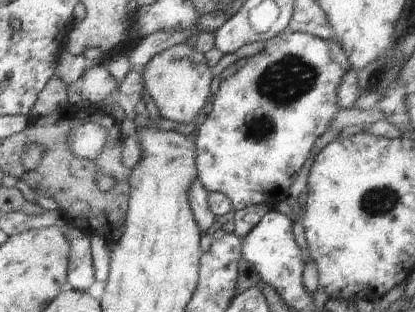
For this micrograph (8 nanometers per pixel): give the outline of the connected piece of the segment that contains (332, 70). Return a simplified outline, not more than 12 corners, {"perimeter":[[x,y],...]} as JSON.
{"perimeter":[[289,30],[218,81],[199,177],[292,196],[354,66]]}

